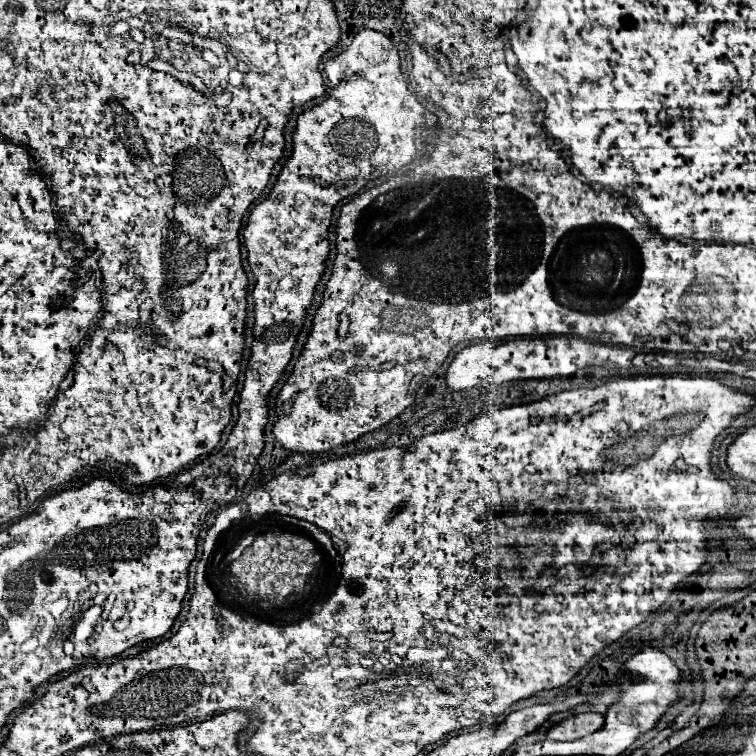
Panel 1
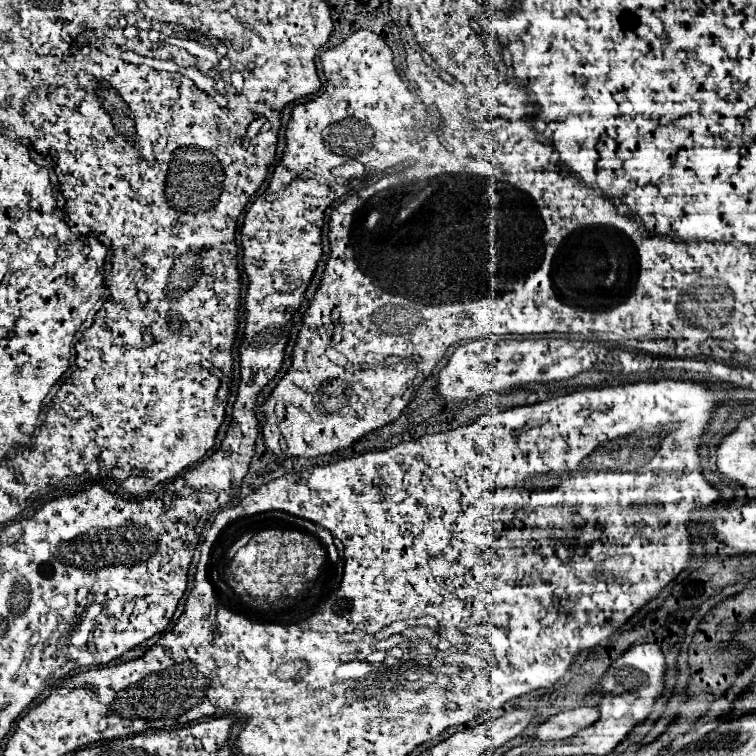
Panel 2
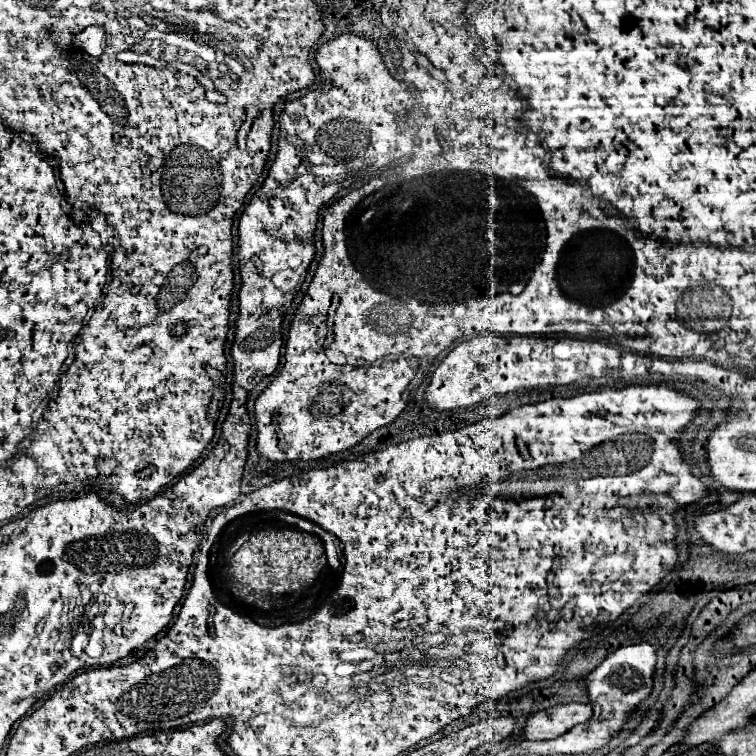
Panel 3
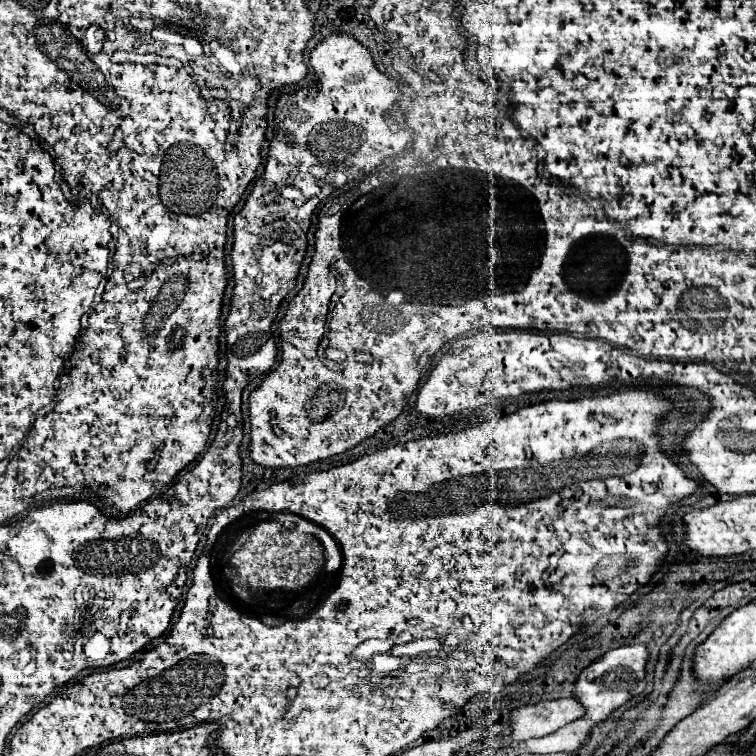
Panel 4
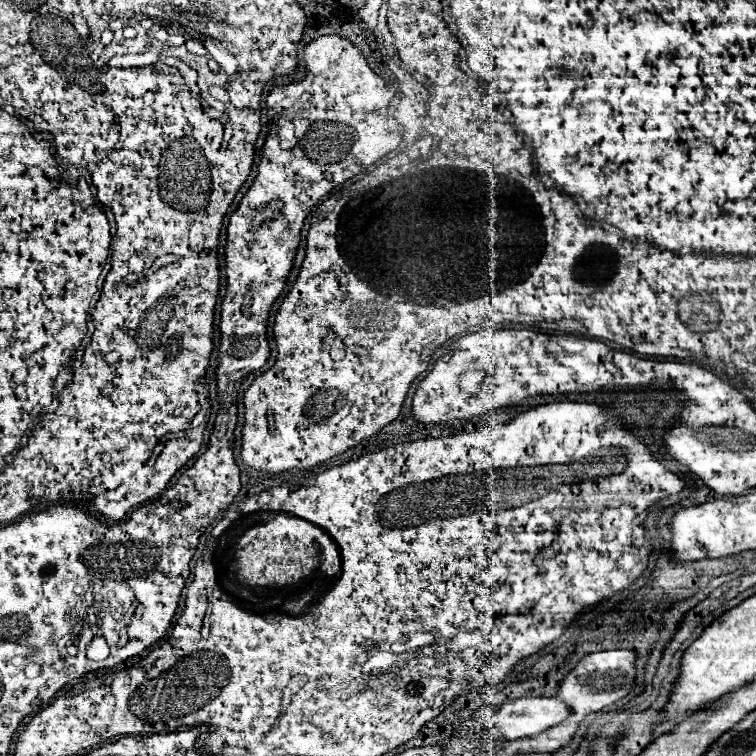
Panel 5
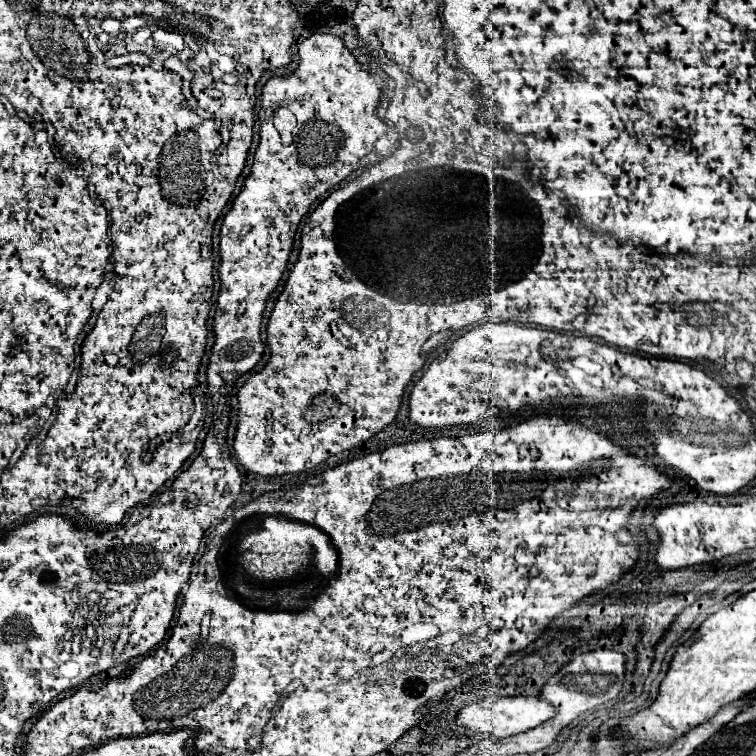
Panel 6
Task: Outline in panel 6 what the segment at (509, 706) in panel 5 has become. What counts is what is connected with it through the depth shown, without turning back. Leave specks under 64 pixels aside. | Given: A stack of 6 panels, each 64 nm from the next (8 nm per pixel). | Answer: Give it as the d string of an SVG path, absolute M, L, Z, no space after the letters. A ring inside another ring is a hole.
M514 696L514 698L488 698L488 700L482 700L482 702L468 704L466 708L462 708L458 712L456 722L466 726L466 728L478 730L478 732L508 738L508 736L516 736L520 732L528 732L528 730L552 720L552 716L556 716L556 708L552 708L552 704L544 702L542 698Z

